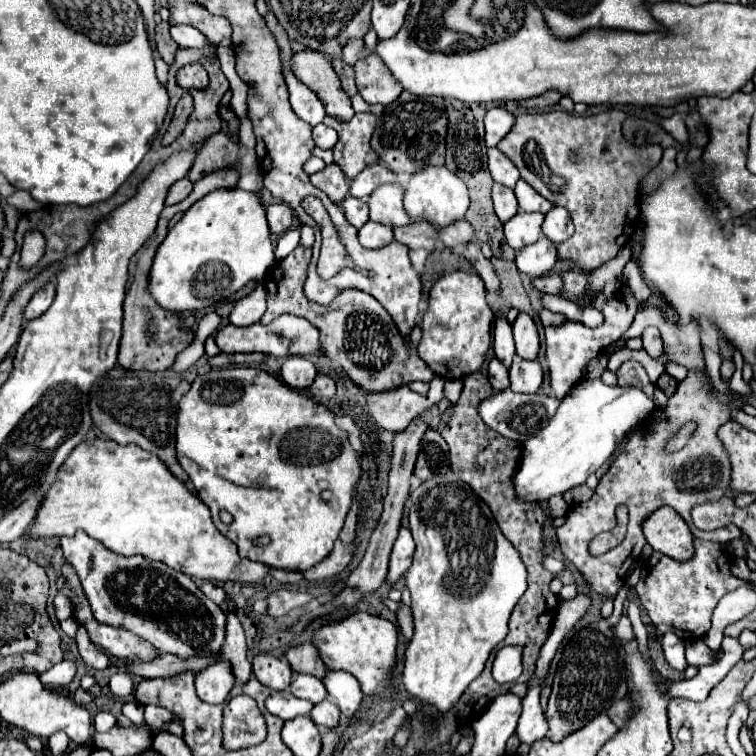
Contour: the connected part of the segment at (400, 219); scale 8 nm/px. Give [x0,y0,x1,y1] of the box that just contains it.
[368,183,412,227]

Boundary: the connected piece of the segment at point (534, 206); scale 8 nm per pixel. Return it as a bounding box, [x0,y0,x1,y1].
[514,181,552,213]

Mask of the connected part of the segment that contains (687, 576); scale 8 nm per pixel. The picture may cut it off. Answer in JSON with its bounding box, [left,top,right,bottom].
[634,539,750,639]

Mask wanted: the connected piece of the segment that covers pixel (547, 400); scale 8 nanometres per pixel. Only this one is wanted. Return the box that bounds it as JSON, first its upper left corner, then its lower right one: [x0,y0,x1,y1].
[478,389,560,443]

